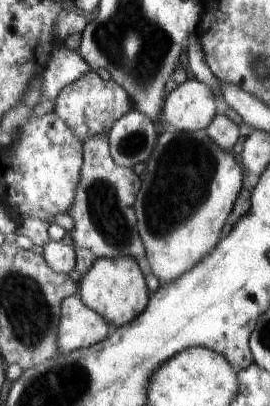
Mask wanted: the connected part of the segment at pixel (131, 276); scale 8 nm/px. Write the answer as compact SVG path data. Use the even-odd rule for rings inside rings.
M130 257L95 259L94 265L79 281L78 292L83 303L89 309L96 311L111 329L131 323L145 311L150 300L140 265L136 259Z

